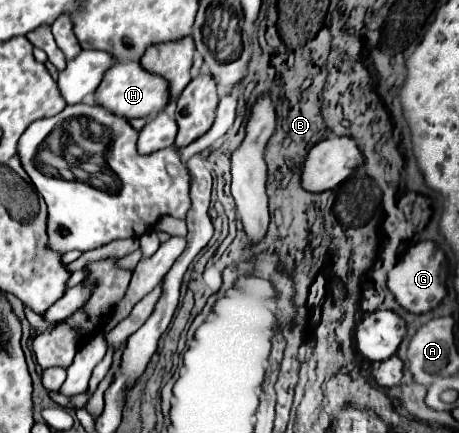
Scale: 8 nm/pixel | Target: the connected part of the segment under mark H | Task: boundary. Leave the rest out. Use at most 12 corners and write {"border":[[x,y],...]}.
{"border":[[117,62],[95,102],[123,118],[167,106],[167,84],[139,62]]}

